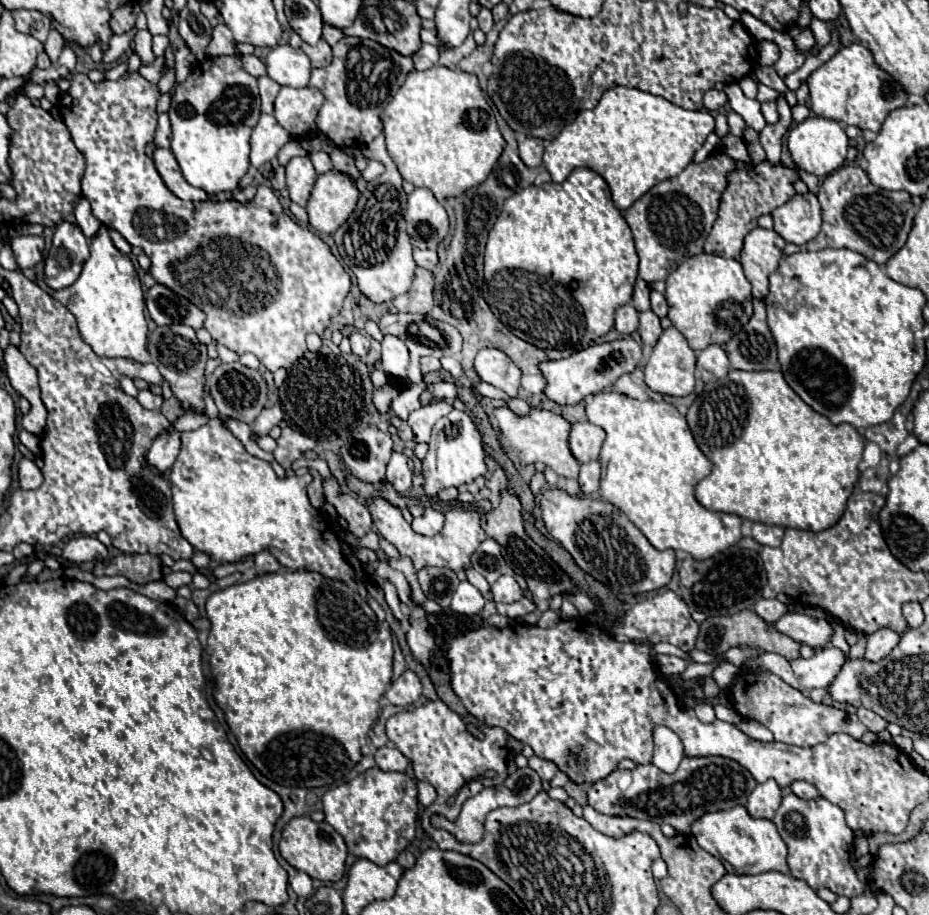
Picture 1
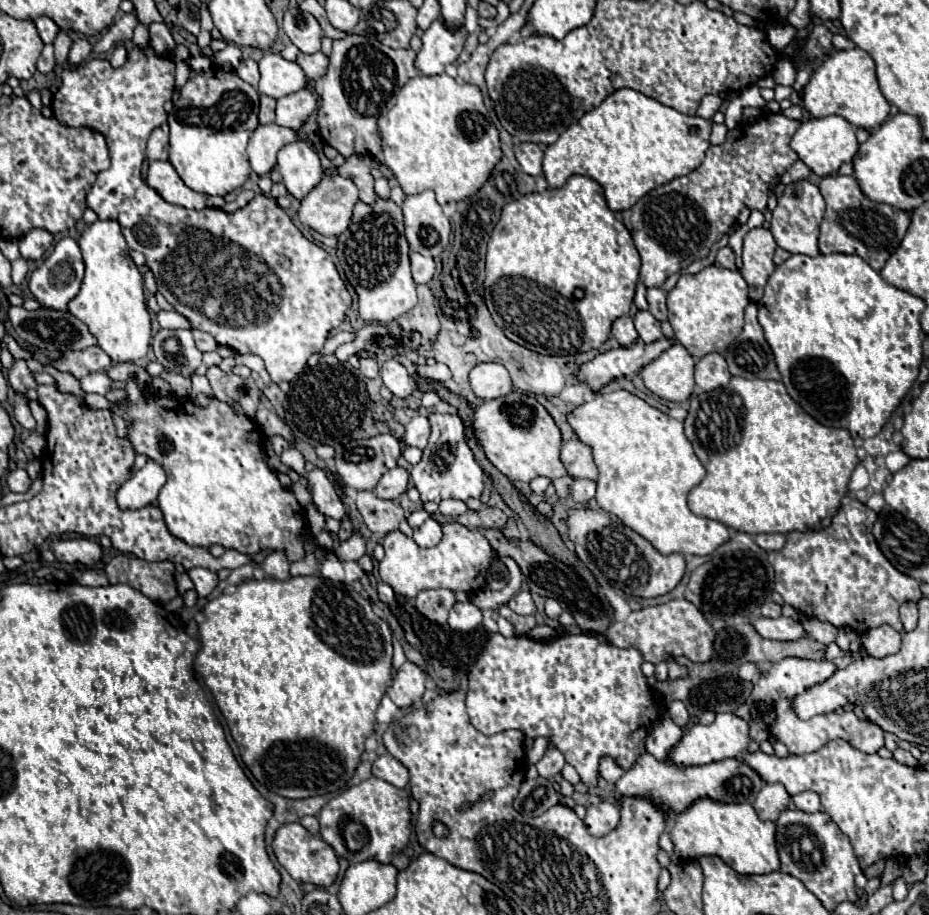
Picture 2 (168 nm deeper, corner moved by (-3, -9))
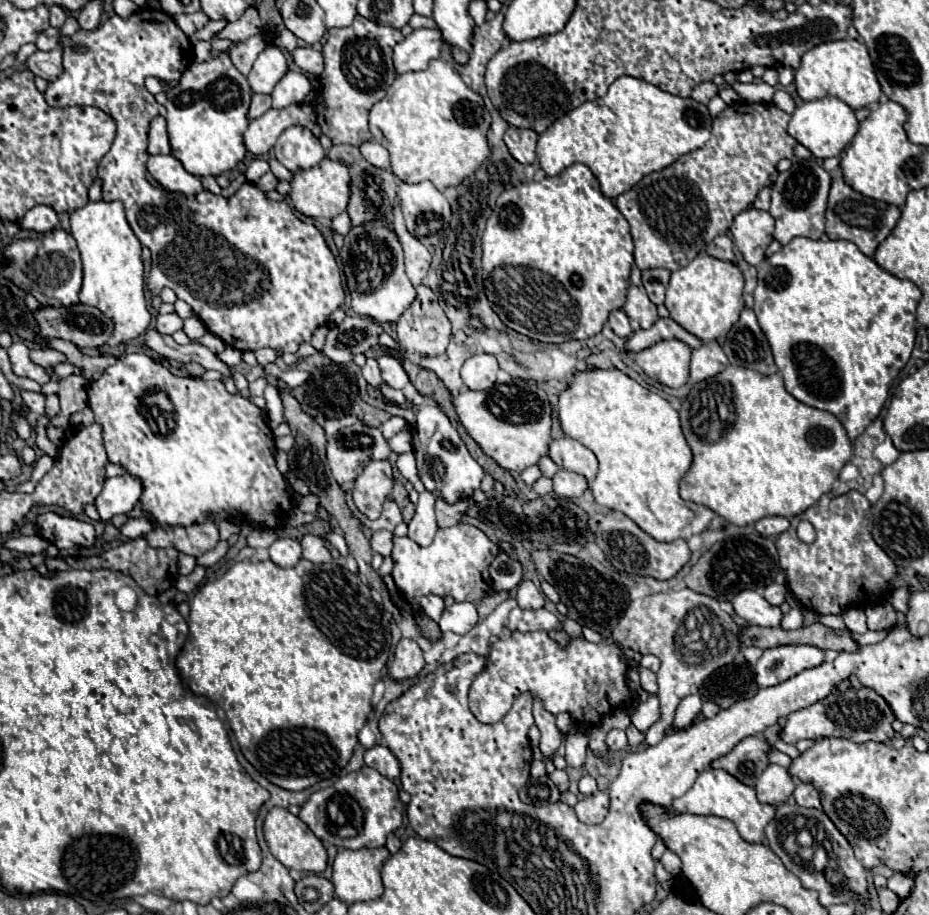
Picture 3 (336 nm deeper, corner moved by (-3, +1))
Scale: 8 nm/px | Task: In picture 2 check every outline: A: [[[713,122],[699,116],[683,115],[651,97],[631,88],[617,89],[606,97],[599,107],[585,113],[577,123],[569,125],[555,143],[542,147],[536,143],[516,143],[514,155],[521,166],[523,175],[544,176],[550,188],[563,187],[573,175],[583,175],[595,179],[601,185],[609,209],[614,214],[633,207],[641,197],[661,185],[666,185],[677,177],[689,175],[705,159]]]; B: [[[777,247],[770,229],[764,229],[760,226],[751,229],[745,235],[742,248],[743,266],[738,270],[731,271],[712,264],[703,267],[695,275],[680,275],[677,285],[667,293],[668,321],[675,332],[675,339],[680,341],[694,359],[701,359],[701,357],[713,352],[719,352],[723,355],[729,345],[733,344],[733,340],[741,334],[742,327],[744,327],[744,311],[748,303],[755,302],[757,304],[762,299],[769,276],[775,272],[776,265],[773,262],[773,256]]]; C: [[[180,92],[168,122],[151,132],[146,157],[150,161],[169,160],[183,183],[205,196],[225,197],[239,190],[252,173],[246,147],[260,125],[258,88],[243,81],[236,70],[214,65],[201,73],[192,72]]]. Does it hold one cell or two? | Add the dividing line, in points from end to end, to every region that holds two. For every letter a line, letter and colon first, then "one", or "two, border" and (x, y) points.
A: two, border (545, 147), (541, 163), (543, 175)
B: two, border (739, 269), (748, 287), (747, 295), (750, 301)
C: two, border (168, 122), (168, 141), (168, 159)

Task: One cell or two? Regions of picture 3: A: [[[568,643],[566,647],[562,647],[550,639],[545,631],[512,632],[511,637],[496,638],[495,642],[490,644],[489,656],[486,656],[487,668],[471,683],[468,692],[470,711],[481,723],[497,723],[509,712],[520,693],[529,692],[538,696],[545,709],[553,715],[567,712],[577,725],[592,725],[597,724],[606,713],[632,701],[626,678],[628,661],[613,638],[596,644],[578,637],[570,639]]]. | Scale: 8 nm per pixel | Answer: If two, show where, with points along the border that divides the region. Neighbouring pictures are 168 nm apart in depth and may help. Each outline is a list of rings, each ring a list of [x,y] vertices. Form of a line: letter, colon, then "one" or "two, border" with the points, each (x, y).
A: one

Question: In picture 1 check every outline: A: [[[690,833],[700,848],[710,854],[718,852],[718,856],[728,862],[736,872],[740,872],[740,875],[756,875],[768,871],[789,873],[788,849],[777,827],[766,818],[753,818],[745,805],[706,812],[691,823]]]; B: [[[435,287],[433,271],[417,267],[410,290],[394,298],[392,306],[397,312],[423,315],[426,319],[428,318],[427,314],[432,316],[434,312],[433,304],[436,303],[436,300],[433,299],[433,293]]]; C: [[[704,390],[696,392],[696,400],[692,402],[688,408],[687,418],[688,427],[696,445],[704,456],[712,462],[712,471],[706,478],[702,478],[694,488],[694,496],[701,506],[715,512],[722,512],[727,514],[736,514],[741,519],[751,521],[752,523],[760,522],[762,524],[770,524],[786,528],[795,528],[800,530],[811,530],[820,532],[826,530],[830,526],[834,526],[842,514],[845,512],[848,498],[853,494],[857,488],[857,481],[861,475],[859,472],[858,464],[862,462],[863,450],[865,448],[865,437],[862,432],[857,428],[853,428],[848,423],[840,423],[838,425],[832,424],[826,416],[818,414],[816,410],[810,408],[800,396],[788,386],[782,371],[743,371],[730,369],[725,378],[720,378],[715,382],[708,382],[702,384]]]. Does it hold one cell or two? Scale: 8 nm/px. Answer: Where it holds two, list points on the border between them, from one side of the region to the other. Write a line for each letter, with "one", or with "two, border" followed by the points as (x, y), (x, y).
A: one
B: one
C: one

